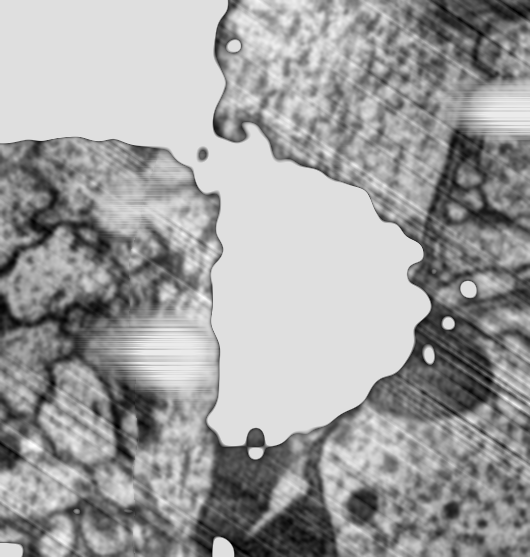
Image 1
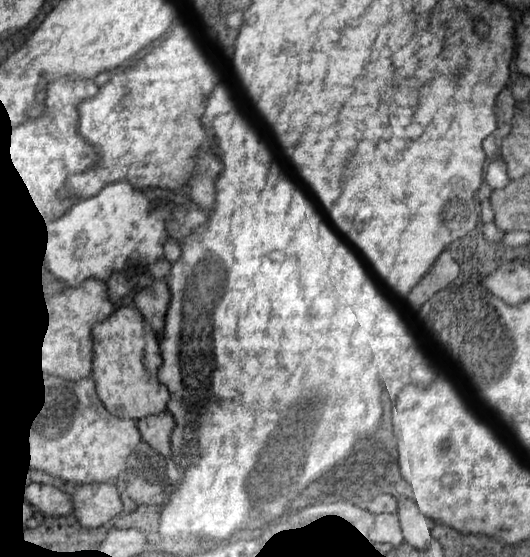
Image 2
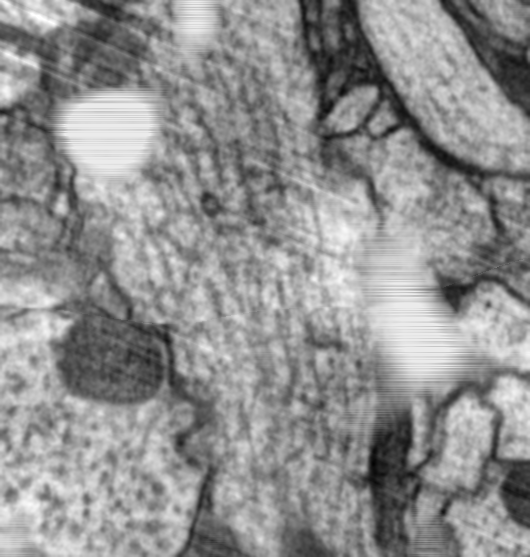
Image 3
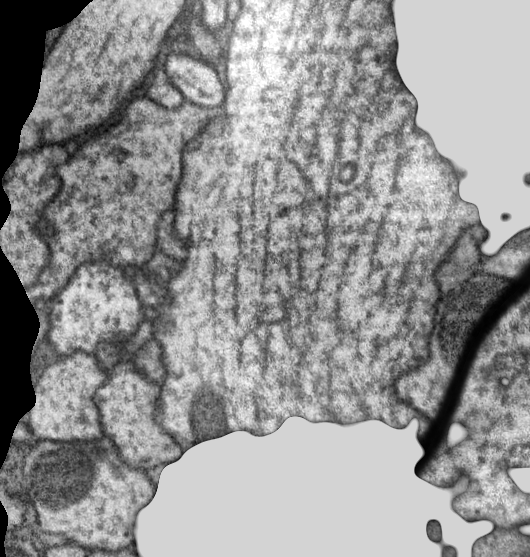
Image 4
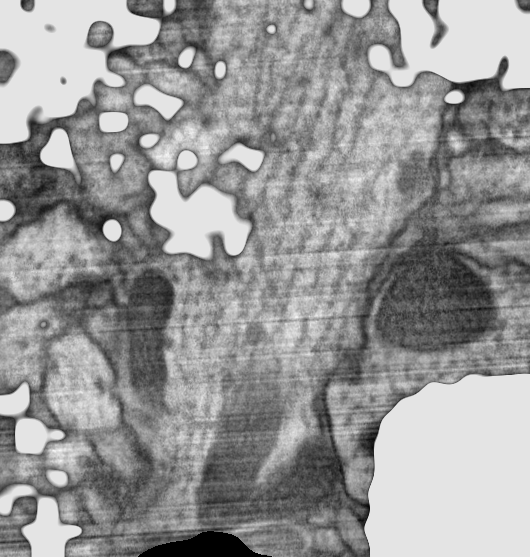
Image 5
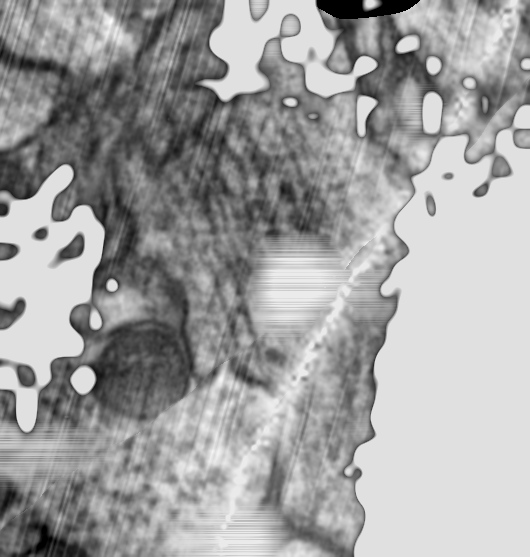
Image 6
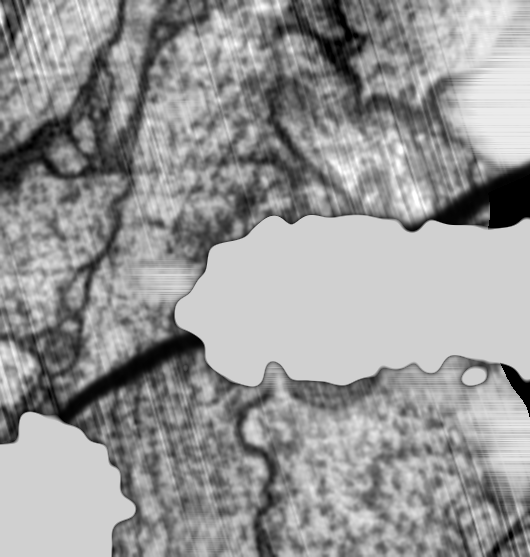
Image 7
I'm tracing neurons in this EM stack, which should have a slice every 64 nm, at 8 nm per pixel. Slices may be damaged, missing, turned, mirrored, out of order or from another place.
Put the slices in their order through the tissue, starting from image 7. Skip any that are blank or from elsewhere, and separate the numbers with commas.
7, 6, 4, 3, 2, 5, 1

